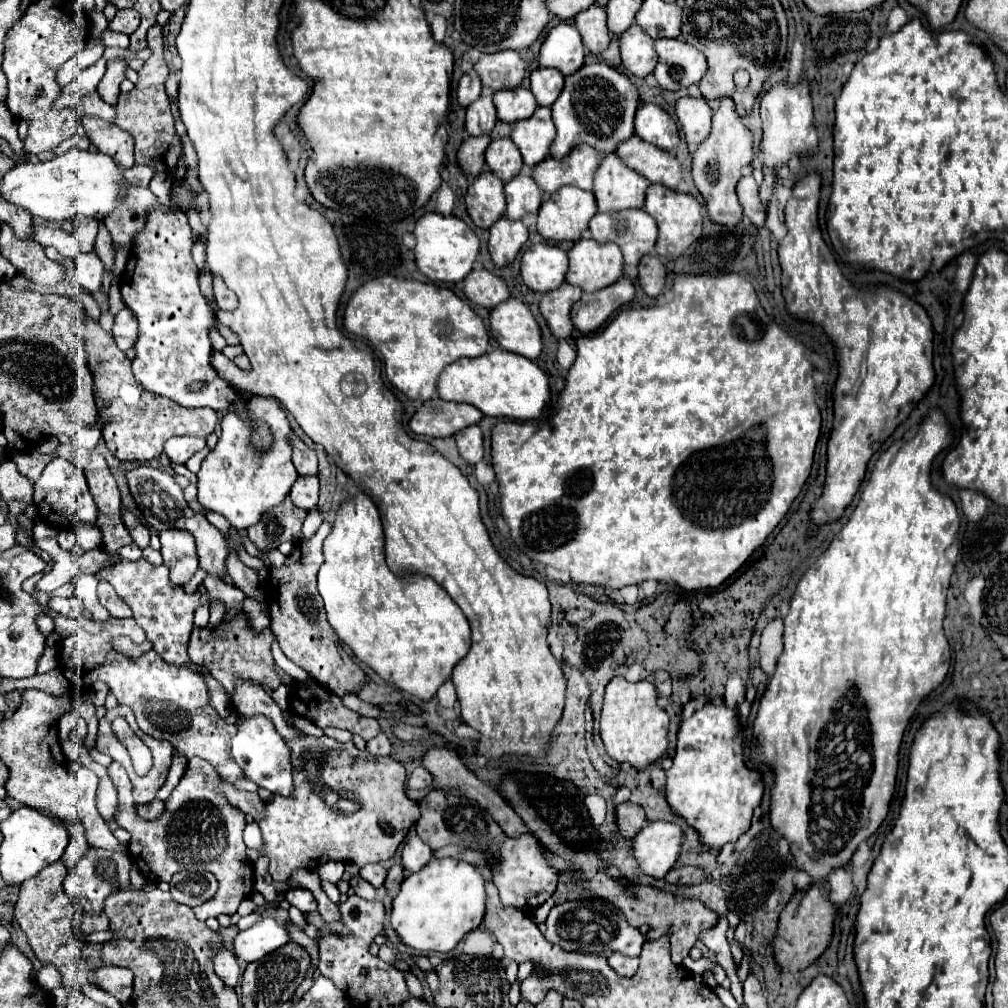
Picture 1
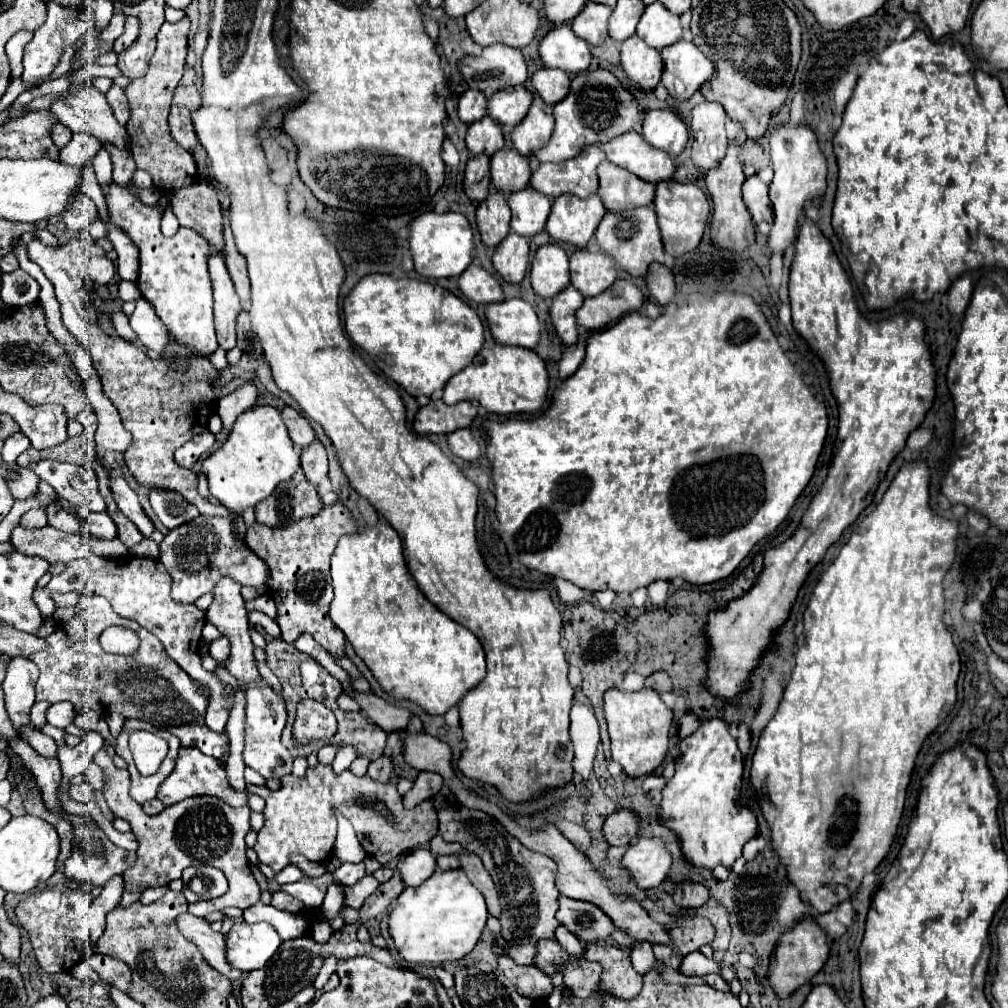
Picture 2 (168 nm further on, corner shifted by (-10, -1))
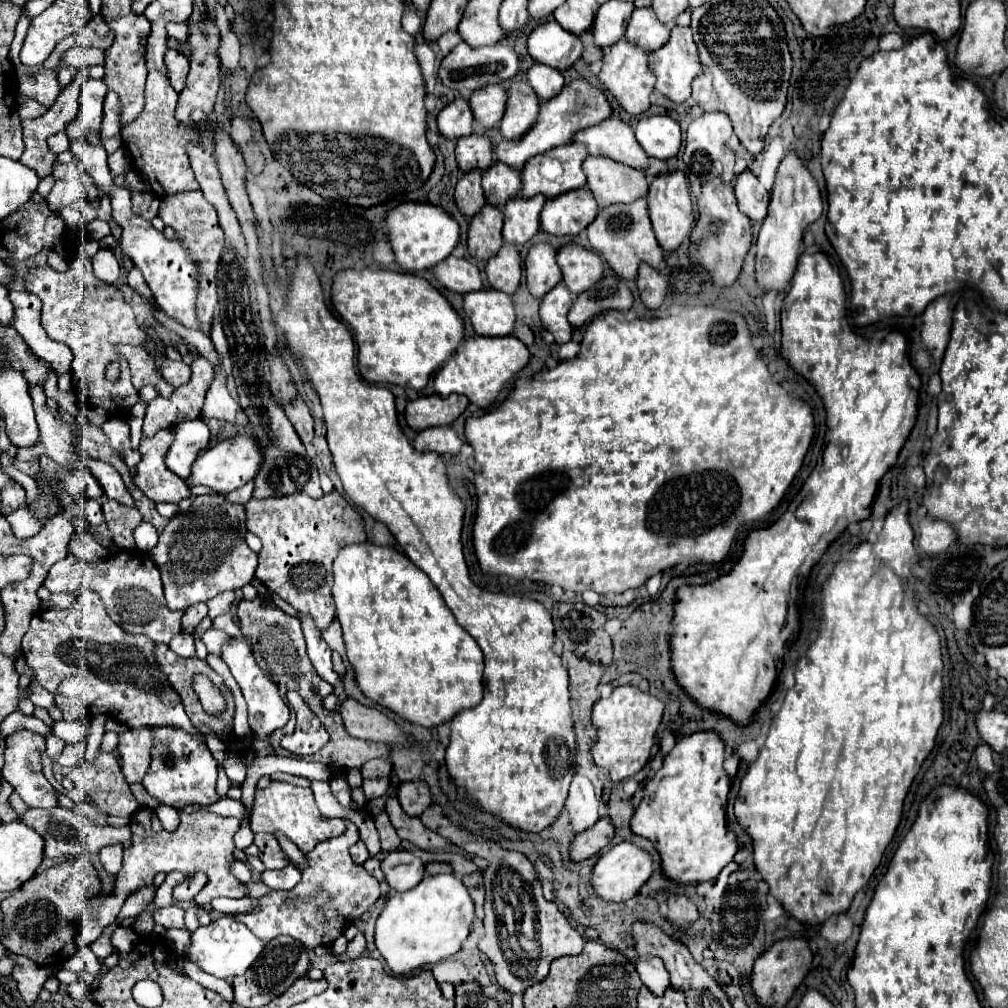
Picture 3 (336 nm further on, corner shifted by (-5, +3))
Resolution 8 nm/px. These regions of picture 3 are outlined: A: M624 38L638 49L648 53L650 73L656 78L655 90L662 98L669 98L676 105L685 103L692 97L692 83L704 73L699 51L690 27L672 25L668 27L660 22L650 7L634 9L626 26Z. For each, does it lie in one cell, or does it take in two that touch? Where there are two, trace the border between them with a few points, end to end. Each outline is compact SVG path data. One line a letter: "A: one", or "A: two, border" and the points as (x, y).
A: two, border (670, 27), (668, 37), (662, 46), (648, 53)

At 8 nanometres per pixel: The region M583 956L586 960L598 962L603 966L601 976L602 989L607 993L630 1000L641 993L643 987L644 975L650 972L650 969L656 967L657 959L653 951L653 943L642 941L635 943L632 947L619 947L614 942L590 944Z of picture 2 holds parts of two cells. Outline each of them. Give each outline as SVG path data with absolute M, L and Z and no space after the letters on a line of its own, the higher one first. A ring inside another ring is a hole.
M642 941L635 943L628 949L633 968L637 970L639 974L645 975L650 972L650 969L656 967L657 959L653 951L653 943Z
M614 942L590 944L585 949L583 956L586 957L586 960L598 962L603 966L601 986L607 993L626 1000L630 1000L641 993L644 975L634 970L628 948L619 947Z

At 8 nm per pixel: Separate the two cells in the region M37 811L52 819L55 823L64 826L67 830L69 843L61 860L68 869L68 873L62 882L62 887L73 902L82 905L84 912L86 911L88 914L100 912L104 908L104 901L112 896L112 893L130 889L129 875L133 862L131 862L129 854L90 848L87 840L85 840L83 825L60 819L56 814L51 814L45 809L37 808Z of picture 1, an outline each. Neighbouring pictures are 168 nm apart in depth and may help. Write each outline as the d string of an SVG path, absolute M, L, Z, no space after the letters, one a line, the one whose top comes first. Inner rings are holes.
M37 808L37 811L52 819L55 823L64 826L67 830L69 843L61 860L64 862L64 866L66 866L68 870L70 868L75 868L76 864L79 864L82 857L87 856L87 851L90 850L90 846L87 843L87 840L85 840L85 829L83 825L60 819L56 814L51 814L45 809Z
M90 848L87 856L82 857L75 868L70 868L62 887L73 902L78 902L88 914L100 912L104 908L104 901L112 893L129 890L131 862L129 854L113 852L111 850Z

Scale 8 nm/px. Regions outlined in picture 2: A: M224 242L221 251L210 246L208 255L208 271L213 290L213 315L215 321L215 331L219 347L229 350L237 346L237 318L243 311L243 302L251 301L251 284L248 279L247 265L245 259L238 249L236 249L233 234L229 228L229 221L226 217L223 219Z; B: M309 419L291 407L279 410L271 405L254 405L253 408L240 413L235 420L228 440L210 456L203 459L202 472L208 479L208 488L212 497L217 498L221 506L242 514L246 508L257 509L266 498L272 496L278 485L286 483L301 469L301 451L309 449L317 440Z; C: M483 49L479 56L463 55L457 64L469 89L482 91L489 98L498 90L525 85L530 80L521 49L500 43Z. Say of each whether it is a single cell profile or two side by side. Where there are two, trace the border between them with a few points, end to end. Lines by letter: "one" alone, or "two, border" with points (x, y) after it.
A: two, border (224, 255), (224, 265), (227, 274), (234, 286), (235, 293), (242, 302)
B: two, border (281, 410), (288, 437), (299, 452)
C: one

